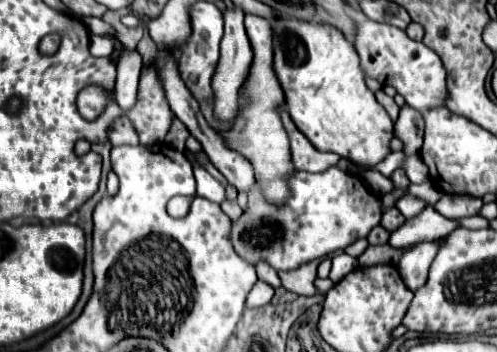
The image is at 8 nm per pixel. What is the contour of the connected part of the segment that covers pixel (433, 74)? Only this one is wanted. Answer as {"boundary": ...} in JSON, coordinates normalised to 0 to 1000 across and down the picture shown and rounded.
{"boundary":[[[742,54],[714,65],[714,99],[706,105],[710,134],[726,168],[726,196],[738,219],[759,224],[767,241],[787,241],[831,310],[855,315],[891,298],[899,276],[895,196],[875,145],[859,139],[851,122],[831,116],[811,82],[779,65],[755,65]]]}

